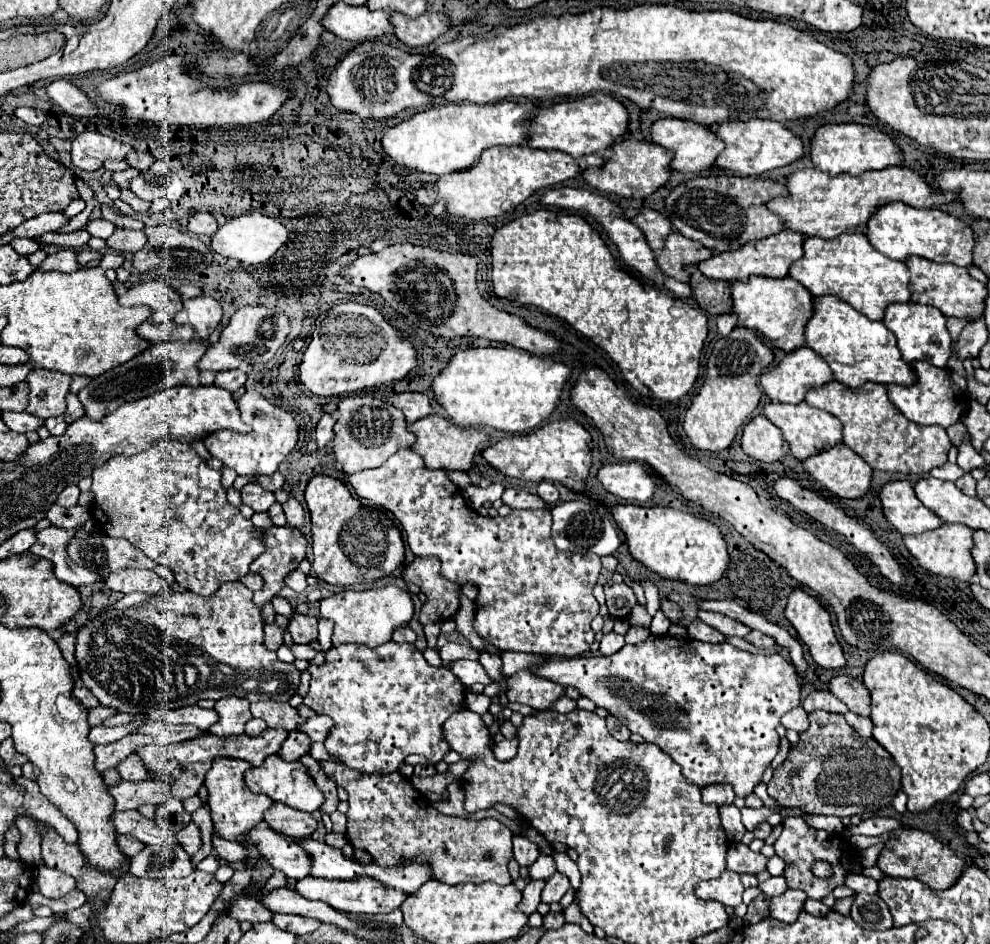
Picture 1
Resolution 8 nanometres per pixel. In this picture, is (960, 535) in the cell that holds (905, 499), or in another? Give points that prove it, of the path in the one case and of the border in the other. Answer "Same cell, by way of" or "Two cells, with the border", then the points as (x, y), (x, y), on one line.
Two cells, with the border (903, 537), (917, 534), (923, 535), (923, 532), (930, 532), (931, 530), (936, 530), (937, 528), (940, 528), (944, 523)

